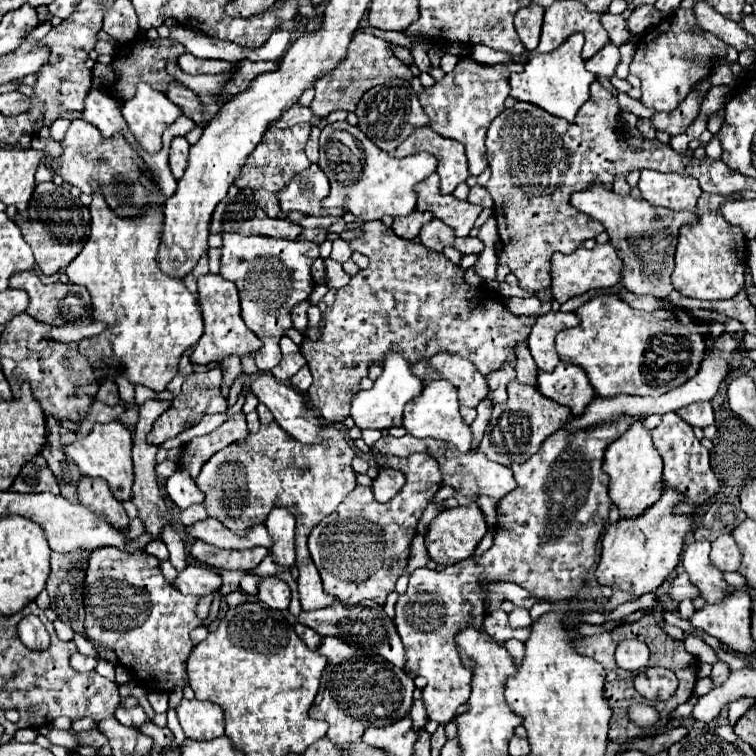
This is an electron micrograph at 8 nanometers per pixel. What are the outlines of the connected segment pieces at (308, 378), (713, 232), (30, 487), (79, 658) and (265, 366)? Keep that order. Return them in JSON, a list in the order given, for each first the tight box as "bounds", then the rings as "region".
[{"bounds":[290,365,312,393],"region":[[[304,365],[296,375],[292,375],[292,379],[290,379],[290,383],[292,383],[292,387],[296,387],[298,391],[302,391],[302,393],[306,393],[308,391],[308,387],[310,387],[310,383],[312,383],[312,375],[310,375],[310,369]]]},{"bounds":[672,193,746,301],"region":[[[704,193],[698,199],[700,221],[696,225],[684,225],[680,229],[672,285],[684,297],[696,297],[708,301],[732,299],[744,287],[746,237],[738,227],[726,223],[724,217],[718,213],[718,207],[724,199],[728,197]]]},{"bounds":[10,455,60,493],"region":[[[34,455],[32,461],[28,461],[16,481],[10,487],[12,491],[20,493],[60,493],[60,485],[56,485],[56,475],[52,475],[46,459],[42,455]]]},{"bounds":[70,653,96,673],"region":[[[74,653],[70,657],[70,665],[72,669],[80,671],[80,673],[86,673],[86,671],[94,671],[96,667],[96,657],[88,657],[88,655],[82,655],[82,653]]]},{"bounds":[220,235,318,373],"region":[[[222,235],[222,267],[220,275],[236,283],[242,303],[244,323],[262,339],[262,349],[256,351],[258,371],[268,373],[280,363],[280,337],[292,325],[290,311],[296,303],[308,299],[314,289],[310,265],[318,257],[318,245],[298,239],[268,239],[266,235]]]}]

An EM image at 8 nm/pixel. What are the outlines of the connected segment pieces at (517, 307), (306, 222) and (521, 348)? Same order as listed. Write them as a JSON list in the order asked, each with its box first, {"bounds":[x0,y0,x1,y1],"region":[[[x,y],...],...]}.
[{"bounds":[506,296,541,315],"region":[[[535,296],[529,298],[511,297],[508,299],[506,305],[516,315],[540,315],[541,301],[536,299],[538,298]]]},{"bounds":[300,215,340,229],"region":[[[326,215],[326,217],[304,217],[300,221],[300,225],[304,229],[328,229],[334,221],[338,221],[340,217],[332,217],[332,215]]]},{"bounds":[516,343,536,385],"region":[[[518,343],[516,345],[516,379],[520,383],[532,383],[536,385],[536,363],[530,355],[528,343]]]}]

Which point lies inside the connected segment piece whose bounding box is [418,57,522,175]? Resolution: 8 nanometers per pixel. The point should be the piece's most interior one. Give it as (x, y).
(461, 105)

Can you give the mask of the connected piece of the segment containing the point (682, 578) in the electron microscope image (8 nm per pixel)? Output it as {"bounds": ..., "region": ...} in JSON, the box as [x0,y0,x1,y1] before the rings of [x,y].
{"bounds":[668,573,700,601],"region":[[[680,573],[680,575],[674,579],[668,595],[670,595],[674,601],[684,601],[684,599],[694,599],[694,597],[698,597],[700,591],[696,591],[696,585],[688,579],[686,573]]]}

